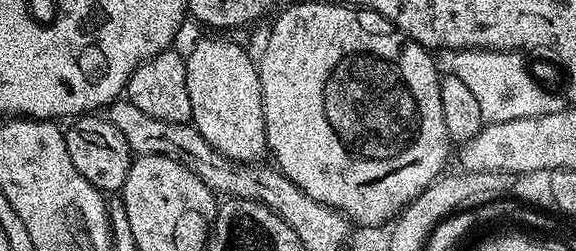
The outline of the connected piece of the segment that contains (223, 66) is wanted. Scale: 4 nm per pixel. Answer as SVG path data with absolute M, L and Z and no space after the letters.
M206 35L194 45L191 53L185 54L188 75L188 100L192 102L190 121L204 139L229 161L258 163L267 156L266 128L264 127L264 99L262 84L255 58L249 57L234 41L221 41L221 36Z

